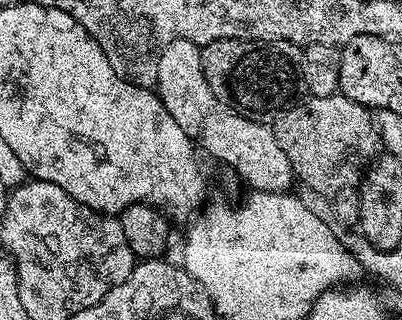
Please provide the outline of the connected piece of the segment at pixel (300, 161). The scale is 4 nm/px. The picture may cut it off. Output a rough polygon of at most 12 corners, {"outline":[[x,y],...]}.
{"outline":[[309,96],[272,125],[293,175],[344,193],[378,155],[375,116]]}

